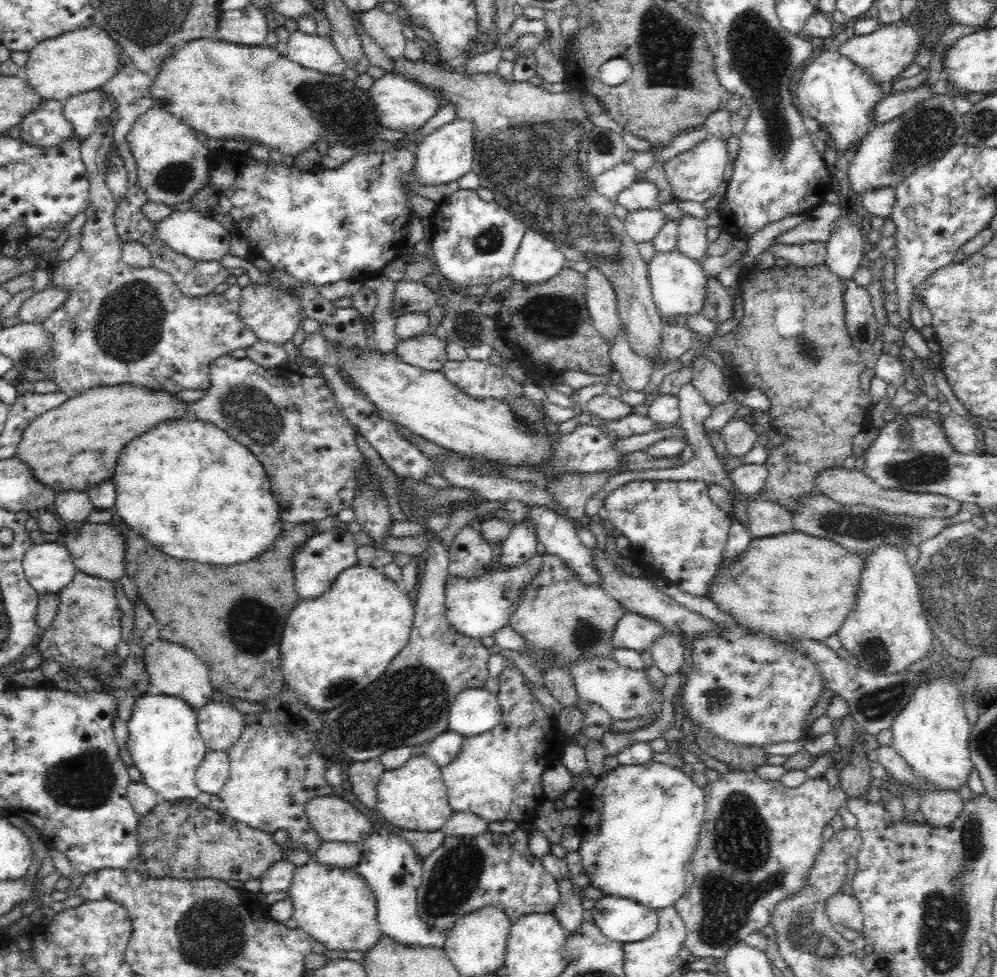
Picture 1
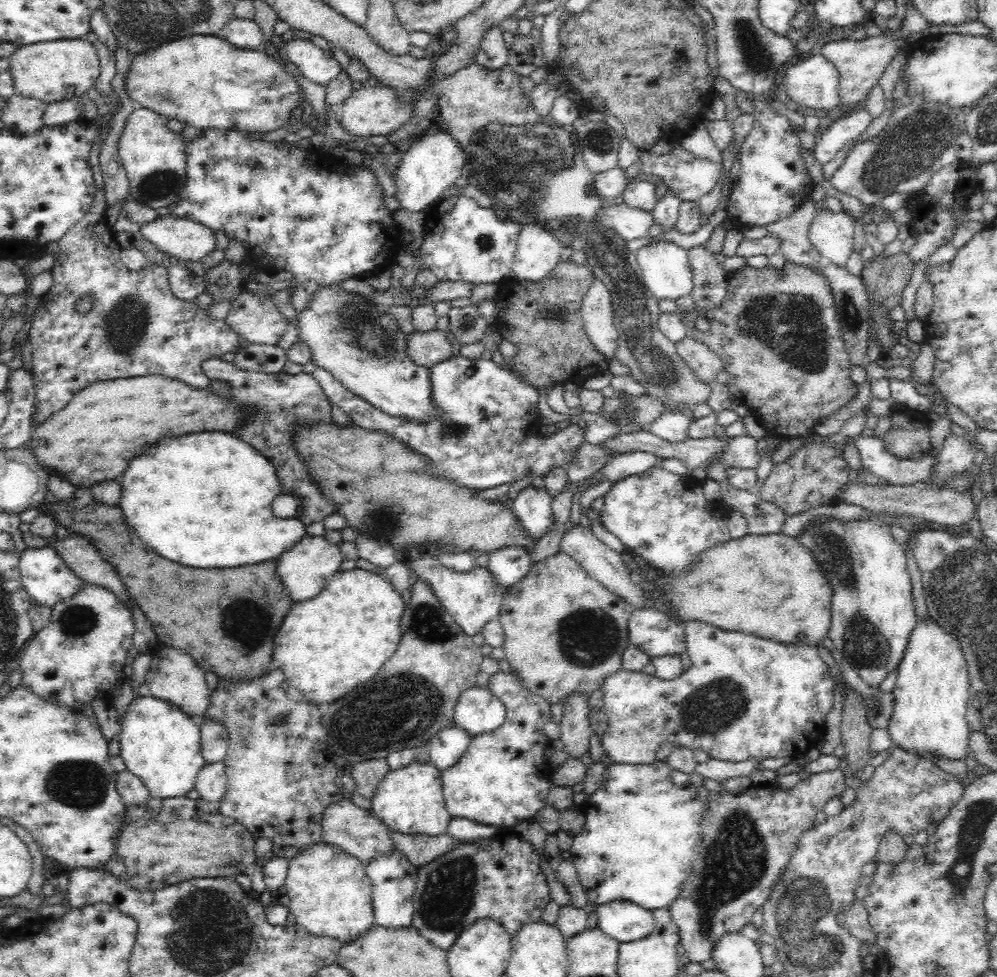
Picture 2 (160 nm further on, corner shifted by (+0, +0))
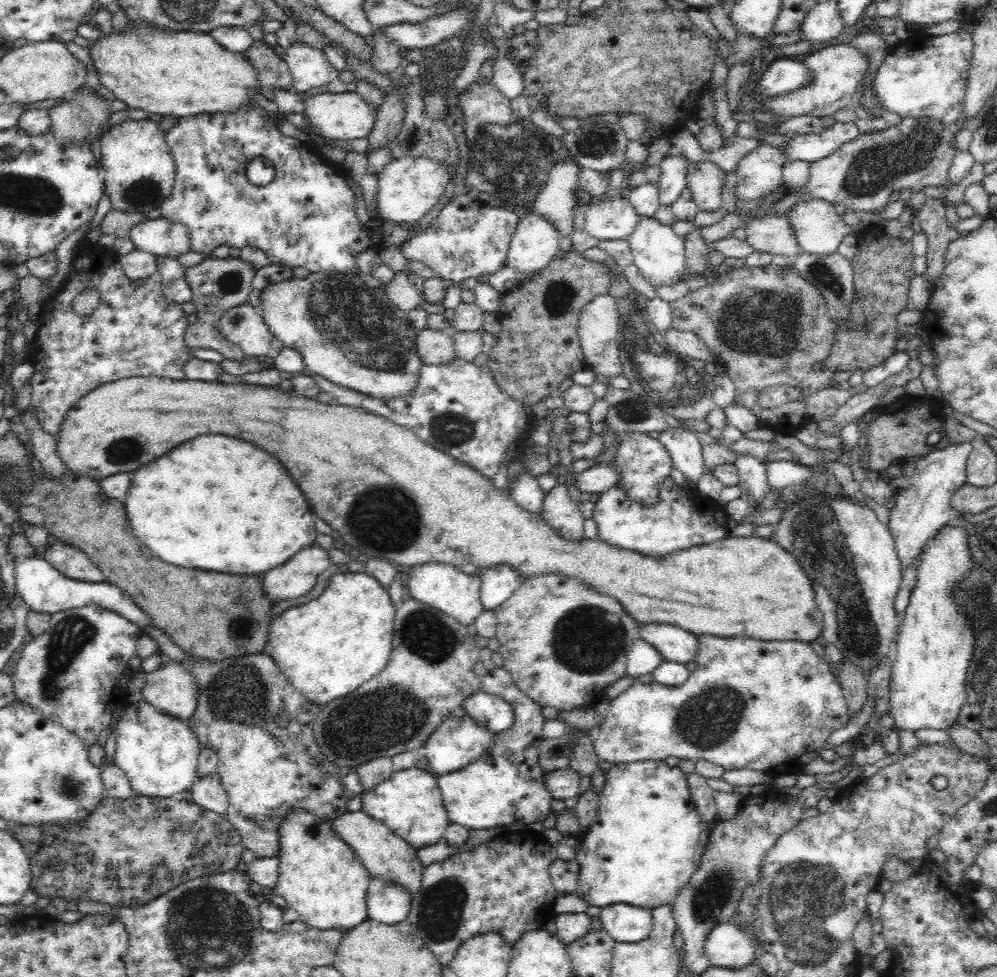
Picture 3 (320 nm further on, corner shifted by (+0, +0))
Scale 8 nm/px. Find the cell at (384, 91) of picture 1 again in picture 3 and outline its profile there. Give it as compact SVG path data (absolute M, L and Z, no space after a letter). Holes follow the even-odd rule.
M356 91L320 92L317 94L301 94L304 101L304 118L310 128L319 136L333 141L351 141L368 137L377 118L377 112L358 95Z

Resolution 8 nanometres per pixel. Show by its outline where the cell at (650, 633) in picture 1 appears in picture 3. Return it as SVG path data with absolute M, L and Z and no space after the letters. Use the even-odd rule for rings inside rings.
M650 623L638 626L640 636L659 650L664 661L683 665L694 661L698 650L695 634L674 625Z

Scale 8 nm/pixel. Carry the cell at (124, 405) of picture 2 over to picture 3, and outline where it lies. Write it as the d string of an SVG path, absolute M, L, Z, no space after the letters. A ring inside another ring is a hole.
M148 376L146 378L128 378L120 379L113 383L103 384L96 390L92 390L88 396L84 396L84 399L80 399L71 412L64 418L64 422L61 424L60 432L57 434L57 451L62 459L62 463L66 466L66 469L72 474L85 475L87 478L100 482L102 479L111 475L116 475L120 472L128 472L132 474L134 470L142 468L144 464L152 462L154 458L158 456L164 456L168 450L172 450L174 446L186 442L186 440L192 440L196 436L204 436L204 434L224 434L224 436L236 436L236 438L242 438L242 440L248 440L260 448L264 448L266 452L274 454L290 472L290 476L298 482L300 490L306 494L311 510L315 517L318 517L327 522L332 530L337 530L339 533L339 545L346 545L353 550L355 556L362 558L363 560L373 559L386 559L390 563L402 564L402 566L410 566L426 563L446 563L455 567L461 567L465 564L472 564L476 568L487 569L498 565L508 565L512 567L518 573L518 577L523 581L528 577L534 575L547 575L548 573L556 573L556 575L562 575L562 577L570 577L570 579L576 579L586 585L588 589L592 589L594 593L604 594L604 596L612 596L616 598L624 610L628 612L627 616L632 616L636 621L637 626L647 625L650 623L674 625L680 627L697 637L700 635L710 635L719 637L752 637L763 641L785 641L785 640L797 640L800 642L809 643L814 639L818 639L821 635L823 617L814 602L814 592L812 592L812 584L806 576L806 572L800 568L800 565L796 562L796 557L790 555L790 553L784 551L784 549L778 547L772 539L762 539L760 537L731 537L727 536L725 539L720 539L710 544L703 544L702 546L687 547L686 550L676 550L676 552L670 552L662 558L652 558L652 556L644 556L639 552L633 550L626 550L606 544L599 538L582 538L582 540L568 540L562 538L558 532L556 532L548 523L537 514L532 514L523 508L520 508L516 501L511 497L509 492L504 492L502 489L497 489L490 478L480 475L478 471L464 465L462 462L458 462L455 458L452 458L447 452L436 450L433 446L430 446L427 442L424 442L421 438L416 436L413 430L408 430L390 419L386 419L376 414L372 415L372 412L364 411L352 406L342 406L336 404L336 402L325 404L320 403L316 398L308 398L297 396L280 391L278 387L268 387L266 385L256 385L244 383L244 384L222 384L220 380L218 382L200 382L188 379L172 380L168 378L161 378L156 376Z

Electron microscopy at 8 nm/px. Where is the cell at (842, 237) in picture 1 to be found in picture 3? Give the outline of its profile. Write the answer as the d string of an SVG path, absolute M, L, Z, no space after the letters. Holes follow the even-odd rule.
M822 199L797 201L784 214L794 231L794 239L806 254L837 252L842 238L850 234L850 227L842 216L836 215L835 206Z

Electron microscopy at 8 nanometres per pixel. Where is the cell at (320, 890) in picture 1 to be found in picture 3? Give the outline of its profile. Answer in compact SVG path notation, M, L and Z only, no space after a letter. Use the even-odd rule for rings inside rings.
M295 809L278 826L279 870L273 894L282 896L285 906L295 910L297 918L310 928L338 928L344 932L364 922L367 919L365 897L372 877L352 848L336 835L334 821Z

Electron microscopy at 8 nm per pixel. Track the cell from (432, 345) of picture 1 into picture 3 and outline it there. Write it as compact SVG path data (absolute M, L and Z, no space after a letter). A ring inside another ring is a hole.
M433 329L417 332L416 351L423 364L440 366L456 358L452 334Z

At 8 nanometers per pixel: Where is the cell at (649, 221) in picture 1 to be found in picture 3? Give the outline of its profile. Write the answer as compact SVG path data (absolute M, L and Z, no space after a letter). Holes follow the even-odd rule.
M624 195L591 204L585 214L585 232L598 240L628 239L638 224L638 213Z

